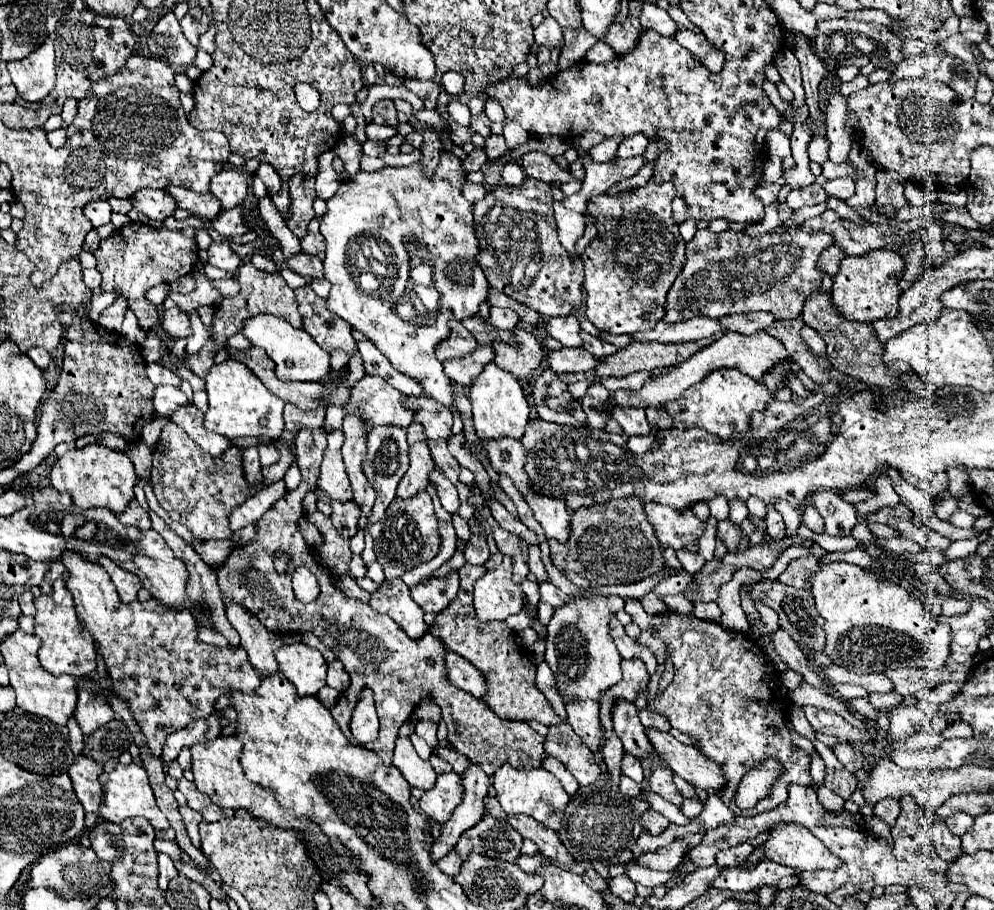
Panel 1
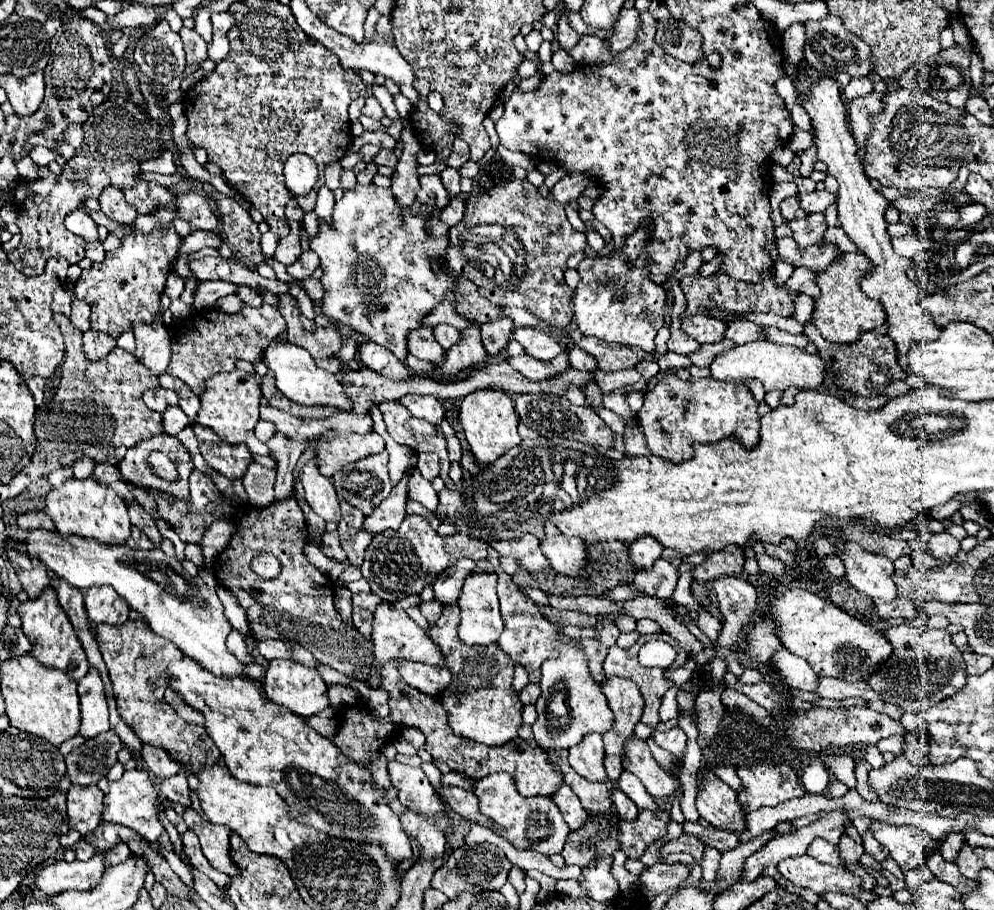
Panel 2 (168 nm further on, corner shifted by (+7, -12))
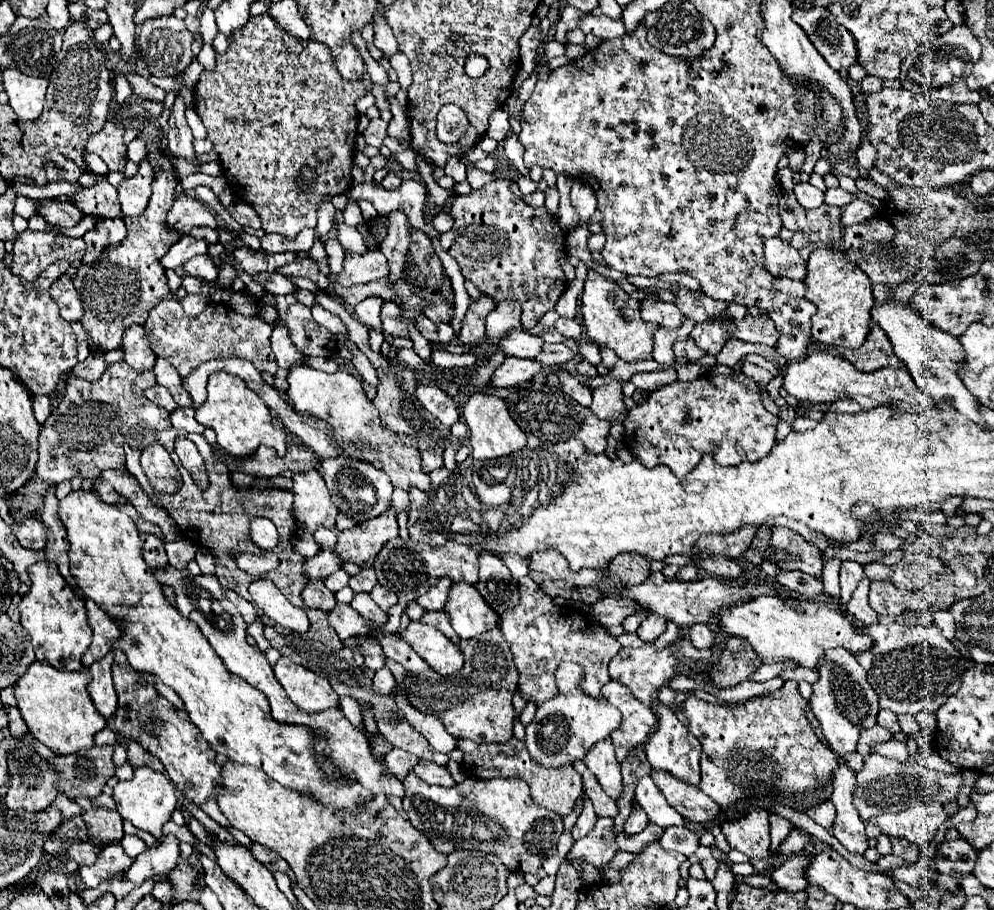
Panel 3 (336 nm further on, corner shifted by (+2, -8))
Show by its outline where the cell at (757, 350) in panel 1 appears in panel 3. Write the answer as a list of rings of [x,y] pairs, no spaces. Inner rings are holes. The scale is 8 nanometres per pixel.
[[[812,349],[812,351],[808,351],[808,355],[804,359],[786,363],[786,367],[782,367],[780,371],[782,371],[782,379],[784,379],[782,387],[800,401],[828,403],[828,401],[836,401],[836,399],[848,395],[848,397],[854,397],[864,409],[892,403],[904,411],[920,413],[920,411],[934,407],[932,397],[924,395],[924,391],[918,391],[918,385],[914,383],[914,379],[910,379],[910,373],[906,369],[886,367],[886,369],[878,369],[874,373],[860,373],[846,359],[830,355],[820,349]]]

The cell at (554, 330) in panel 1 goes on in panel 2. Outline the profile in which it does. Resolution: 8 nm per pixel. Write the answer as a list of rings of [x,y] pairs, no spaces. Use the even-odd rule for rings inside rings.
[[[533,327],[515,329],[513,335],[511,335],[511,339],[517,341],[517,343],[521,343],[521,347],[525,349],[527,355],[531,355],[535,359],[541,359],[541,361],[549,361],[549,359],[557,357],[563,351],[561,343],[557,343],[545,331],[533,329]]]

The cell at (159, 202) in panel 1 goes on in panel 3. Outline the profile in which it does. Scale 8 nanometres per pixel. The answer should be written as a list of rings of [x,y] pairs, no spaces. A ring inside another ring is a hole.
[[[106,179],[98,181],[96,185],[82,189],[80,193],[70,197],[74,201],[74,205],[78,209],[82,209],[84,215],[94,213],[94,215],[102,215],[108,219],[116,219],[116,217],[124,217],[120,203],[118,203],[118,189],[112,187]]]

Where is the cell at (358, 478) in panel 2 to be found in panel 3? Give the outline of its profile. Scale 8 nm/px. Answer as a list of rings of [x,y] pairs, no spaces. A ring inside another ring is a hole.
[[[344,455],[324,459],[322,461],[322,477],[328,485],[328,491],[332,495],[332,501],[336,503],[336,507],[358,523],[372,519],[372,517],[384,513],[390,507],[392,489],[394,489],[392,483],[390,483],[390,477],[386,473],[378,471],[378,467],[374,467],[366,461],[350,459],[350,457],[344,457]],[[352,477],[356,477],[356,479],[352,481]]]

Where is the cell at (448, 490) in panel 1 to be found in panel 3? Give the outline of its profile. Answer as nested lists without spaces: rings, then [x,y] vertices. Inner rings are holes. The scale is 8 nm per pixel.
[[[294,365],[288,369],[288,397],[290,403],[304,415],[316,415],[334,427],[334,437],[348,449],[348,455],[354,459],[366,459],[378,469],[386,471],[392,483],[404,491],[418,487],[420,491],[430,489],[430,477],[422,471],[420,451],[400,443],[394,433],[380,425],[378,411],[372,401],[366,399],[360,379],[338,369],[336,373],[324,373],[308,365]]]

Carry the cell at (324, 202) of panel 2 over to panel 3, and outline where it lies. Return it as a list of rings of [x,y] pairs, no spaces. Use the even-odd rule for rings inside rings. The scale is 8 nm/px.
[[[334,223],[334,227],[336,227],[338,241],[346,251],[366,253],[366,245],[364,245],[362,235],[360,235],[360,231],[356,227],[348,227],[346,223]]]

